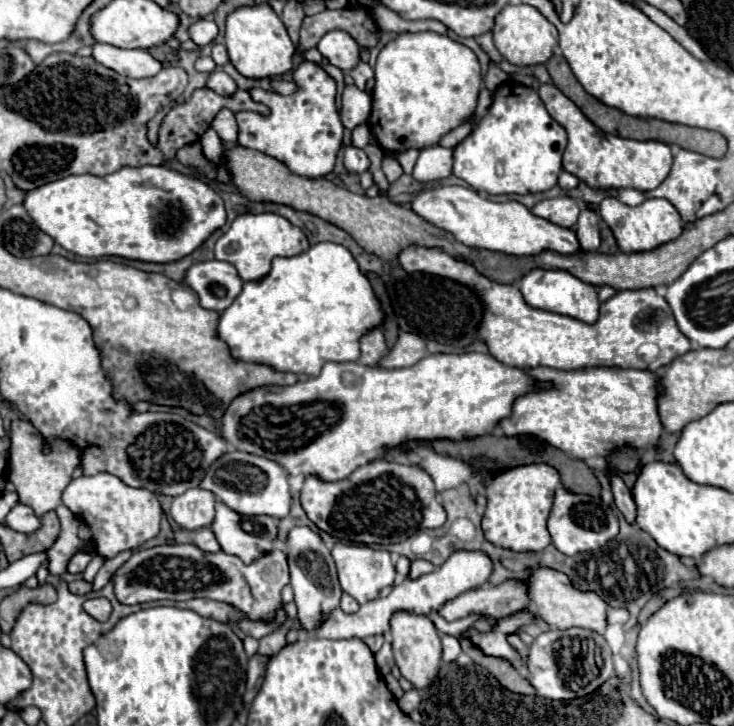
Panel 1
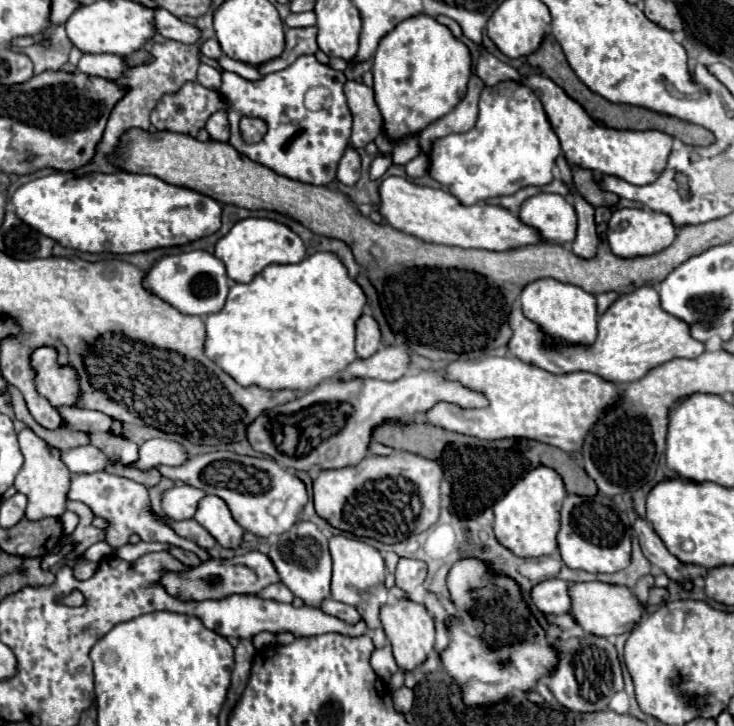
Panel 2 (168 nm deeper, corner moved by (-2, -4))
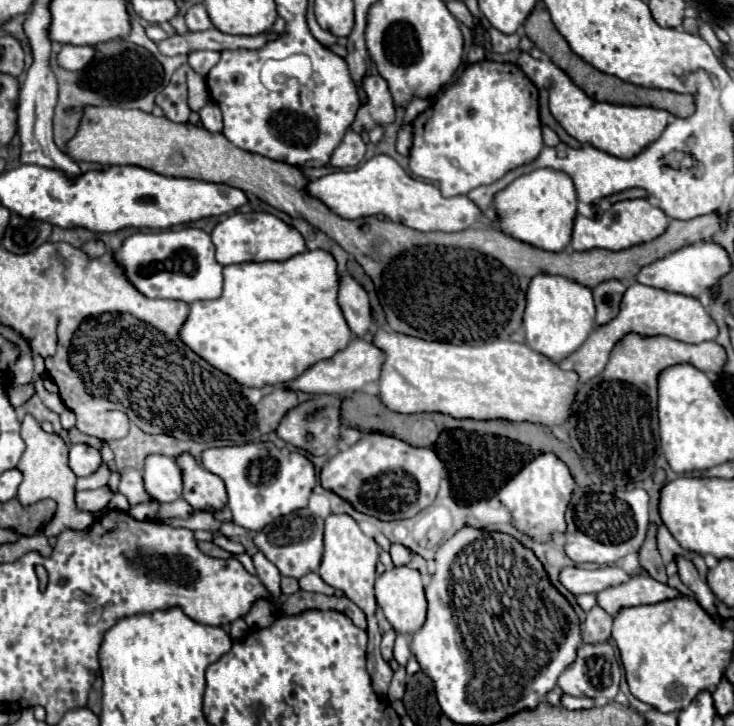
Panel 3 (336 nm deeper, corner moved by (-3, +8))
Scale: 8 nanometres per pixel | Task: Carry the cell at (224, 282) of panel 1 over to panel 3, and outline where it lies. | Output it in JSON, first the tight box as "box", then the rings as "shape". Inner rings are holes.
{"box":[116,228,222,300],"shape":[[[184,228],[156,234],[132,234],[128,236],[116,260],[124,264],[126,276],[130,282],[148,298],[166,298],[166,300],[214,300],[222,292],[222,266],[216,262],[216,248],[210,236],[204,230]]]}

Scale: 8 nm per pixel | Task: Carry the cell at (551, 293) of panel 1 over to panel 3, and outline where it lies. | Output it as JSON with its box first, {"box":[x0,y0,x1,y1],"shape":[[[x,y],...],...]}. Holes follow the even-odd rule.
{"box":[524,274,596,364],"shape":[[[540,274],[532,278],[524,310],[526,340],[532,350],[548,356],[558,364],[564,356],[576,352],[584,344],[594,328],[594,316],[596,308],[590,288],[584,288],[582,284],[576,284],[564,276]]]}

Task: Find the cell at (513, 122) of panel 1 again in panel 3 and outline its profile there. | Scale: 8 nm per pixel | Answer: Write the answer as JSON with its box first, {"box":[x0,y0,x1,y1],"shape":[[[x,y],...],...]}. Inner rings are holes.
{"box":[408,60,544,196],"shape":[[[482,60],[462,70],[458,80],[444,88],[436,102],[412,122],[412,128],[414,144],[408,156],[410,170],[418,178],[436,182],[444,196],[468,194],[478,186],[494,184],[506,172],[536,160],[536,156],[540,156],[540,148],[544,148],[538,116],[538,88],[516,64],[500,64],[492,60]],[[468,110],[474,110],[474,116],[468,116]]]}

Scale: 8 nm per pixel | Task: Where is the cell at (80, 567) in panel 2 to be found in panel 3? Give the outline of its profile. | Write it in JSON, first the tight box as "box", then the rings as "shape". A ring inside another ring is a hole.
{"box":[16,414,92,538],"shape":[[[26,414],[24,420],[22,420],[22,438],[26,442],[26,450],[24,450],[24,454],[22,454],[22,458],[16,466],[24,476],[24,480],[18,488],[18,500],[22,504],[36,504],[36,502],[46,500],[46,498],[56,500],[60,512],[44,528],[44,534],[48,538],[60,536],[60,532],[64,532],[64,528],[76,528],[78,532],[88,530],[92,526],[92,516],[88,512],[78,512],[76,510],[76,504],[74,504],[76,476],[68,466],[68,446],[64,444],[64,440],[58,434],[44,432],[42,426],[30,414]]]}

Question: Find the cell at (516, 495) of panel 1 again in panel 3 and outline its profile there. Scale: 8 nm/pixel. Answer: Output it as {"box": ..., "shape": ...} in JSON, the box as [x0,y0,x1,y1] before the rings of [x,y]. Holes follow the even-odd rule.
{"box":[500,454,574,542],"shape":[[[542,454],[534,458],[520,474],[516,474],[504,488],[500,490],[500,502],[510,510],[512,524],[524,534],[528,534],[536,542],[548,542],[554,532],[566,532],[564,512],[570,502],[574,480],[566,468],[566,464],[556,454]]]}

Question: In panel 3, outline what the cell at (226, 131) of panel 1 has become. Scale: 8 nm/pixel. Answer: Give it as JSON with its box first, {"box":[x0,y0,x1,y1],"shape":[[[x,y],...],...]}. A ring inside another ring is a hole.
{"box":[200,102,222,132],"shape":[[[208,102],[202,110],[200,110],[200,118],[202,118],[202,126],[210,132],[222,132],[222,116],[220,116],[220,108],[216,108],[216,104]]]}

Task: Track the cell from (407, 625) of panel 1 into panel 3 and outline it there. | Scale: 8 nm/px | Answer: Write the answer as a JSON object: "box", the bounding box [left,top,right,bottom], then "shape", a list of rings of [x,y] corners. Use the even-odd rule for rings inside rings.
{"box":[376,566,428,634],"shape":[[[400,566],[400,568],[386,570],[382,576],[378,576],[376,578],[376,602],[382,608],[388,622],[392,624],[392,628],[396,630],[396,634],[412,634],[424,626],[428,602],[424,600],[424,584],[422,584],[422,576],[418,570]]]}

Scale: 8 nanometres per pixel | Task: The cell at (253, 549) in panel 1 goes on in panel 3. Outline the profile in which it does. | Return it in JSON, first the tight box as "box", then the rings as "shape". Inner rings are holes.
{"box":[178,454,228,512],"shape":[[[182,454],[178,460],[184,478],[184,492],[182,498],[196,510],[196,512],[216,512],[226,508],[228,494],[224,488],[222,478],[204,470],[190,454]]]}

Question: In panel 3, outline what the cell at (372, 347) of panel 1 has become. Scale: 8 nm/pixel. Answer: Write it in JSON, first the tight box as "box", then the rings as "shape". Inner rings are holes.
{"box":[338,276,372,336],"shape":[[[350,276],[340,278],[338,304],[354,336],[364,336],[372,328],[372,310],[366,290]]]}

